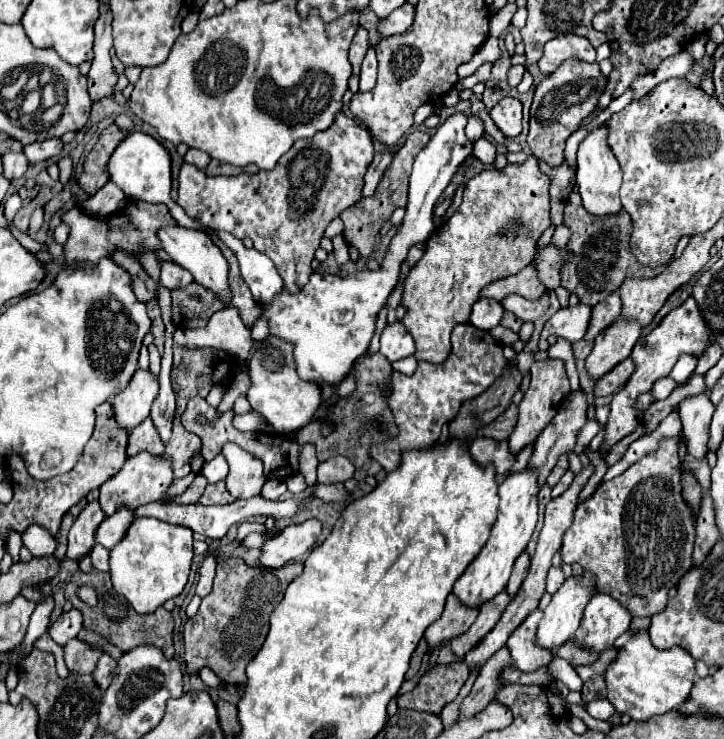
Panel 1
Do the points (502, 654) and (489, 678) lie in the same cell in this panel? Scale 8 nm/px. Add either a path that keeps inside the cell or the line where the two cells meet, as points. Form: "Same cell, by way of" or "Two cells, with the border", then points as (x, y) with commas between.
Same cell, by way of (493, 665)

